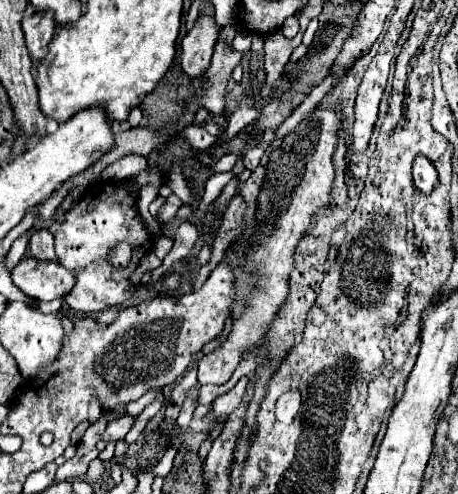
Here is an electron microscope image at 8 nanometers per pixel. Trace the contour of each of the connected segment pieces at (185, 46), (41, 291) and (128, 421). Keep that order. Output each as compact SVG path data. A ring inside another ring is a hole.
M213 14L199 16L193 30L181 42L181 70L187 78L199 78L205 74L211 62L213 46L219 34L219 26L215 24Z
M23 258L11 272L13 284L33 300L55 300L69 294L75 286L75 274L59 262Z
M125 414L123 418L119 418L119 420L111 422L111 424L107 424L107 428L105 428L101 440L105 440L105 442L117 442L117 440L123 440L125 434L131 430L133 422L135 422L135 416Z

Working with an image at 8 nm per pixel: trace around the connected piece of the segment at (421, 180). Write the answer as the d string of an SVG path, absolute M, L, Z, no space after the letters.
M417 156L415 158L415 164L413 164L413 184L421 190L421 192L425 192L425 194L429 194L431 190L433 190L433 186L435 186L435 182L437 182L437 170L435 170L435 166L425 158L425 156Z

